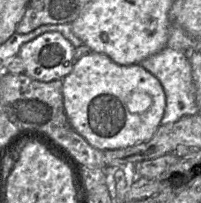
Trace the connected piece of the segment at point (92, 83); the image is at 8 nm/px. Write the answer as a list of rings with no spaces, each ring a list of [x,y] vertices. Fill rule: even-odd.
[[[91,52],[75,61],[72,71],[62,79],[62,83],[63,105],[69,123],[98,150],[127,148],[148,141],[161,125],[166,106],[164,90],[159,80],[140,64],[119,65],[105,54]],[[137,91],[145,92],[152,98],[152,104],[143,113],[132,112],[129,108],[130,97]]]

